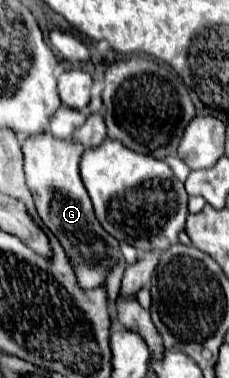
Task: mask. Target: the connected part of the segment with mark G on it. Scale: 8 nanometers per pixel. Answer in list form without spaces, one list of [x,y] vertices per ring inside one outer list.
[[[50,132],[26,136],[22,142],[26,184],[34,196],[34,204],[42,222],[62,242],[72,266],[78,274],[78,284],[104,284],[108,270],[122,258],[118,240],[110,236],[94,216],[90,196],[80,178],[80,156],[84,146],[74,140],[58,140]]]

